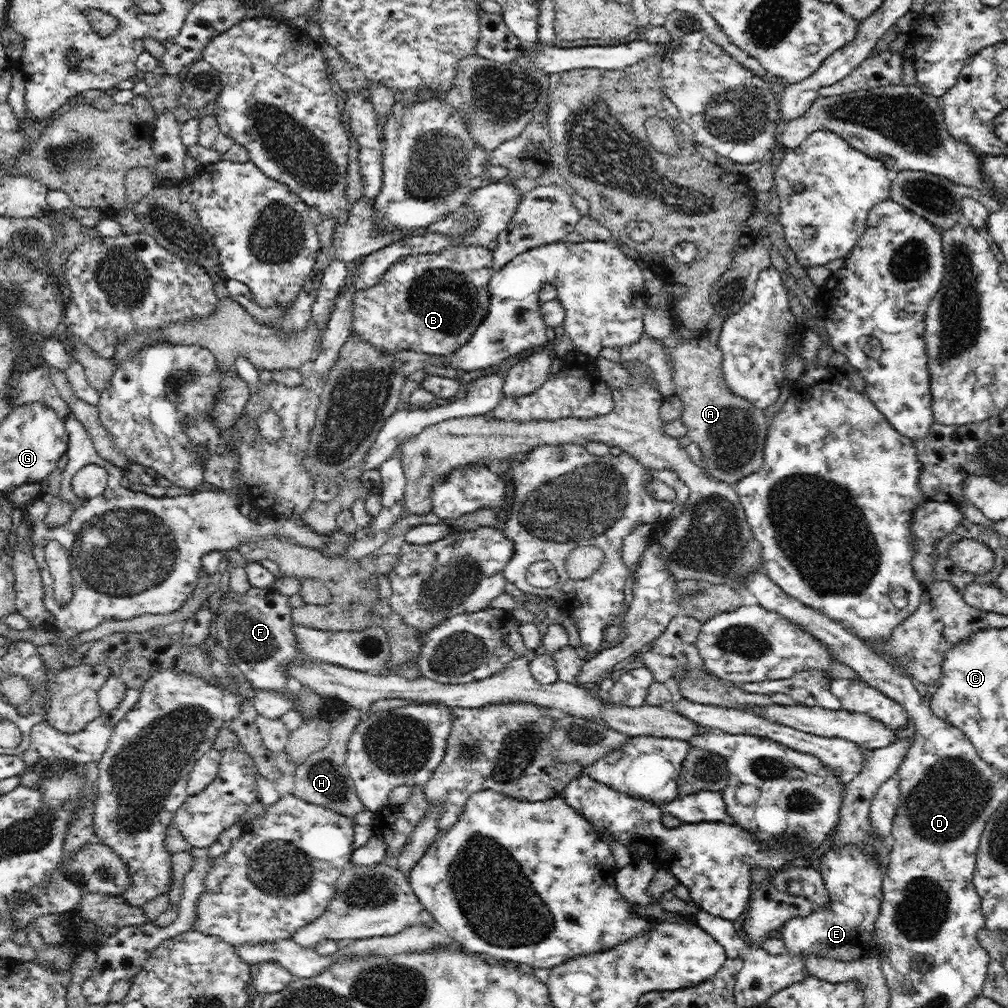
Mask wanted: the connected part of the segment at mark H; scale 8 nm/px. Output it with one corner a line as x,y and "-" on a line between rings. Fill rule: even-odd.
350,706
345,708
345,712
338,715
331,723
330,738
328,746
313,752
297,765
297,770
293,774
295,780
294,796
304,800
306,803
316,804
334,810
350,820
354,820
357,814
363,812
365,805
358,797
355,790
355,783
346,769
345,760
347,757
347,744
354,730
361,721
362,712

